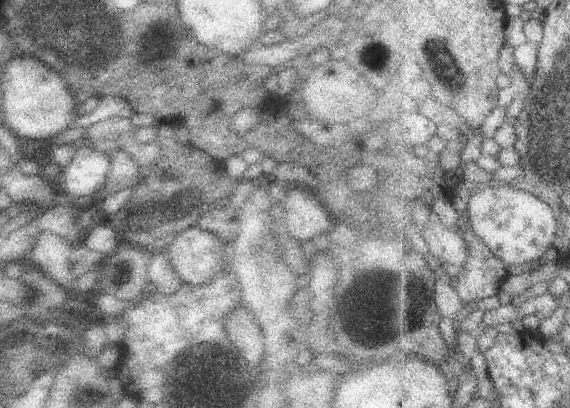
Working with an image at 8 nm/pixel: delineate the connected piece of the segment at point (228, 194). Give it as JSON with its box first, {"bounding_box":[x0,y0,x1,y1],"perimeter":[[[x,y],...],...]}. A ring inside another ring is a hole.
{"bounding_box":[107,121,241,252],"perimeter":[[[175,121],[161,122],[156,140],[162,147],[162,156],[146,172],[143,182],[135,188],[125,206],[107,217],[121,240],[140,245],[151,252],[166,250],[177,234],[195,227],[204,213],[230,205],[241,182],[227,174],[226,162],[215,161],[192,144],[179,144],[176,140],[177,125]]]}

